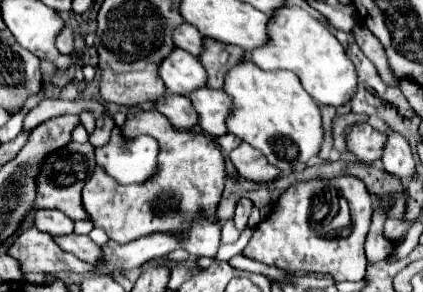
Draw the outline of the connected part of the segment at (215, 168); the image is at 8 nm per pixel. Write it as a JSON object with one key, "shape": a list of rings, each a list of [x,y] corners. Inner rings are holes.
{"shape":[[[132,111],[120,131],[126,139],[150,135],[158,141],[158,173],[142,185],[120,185],[102,167],[96,166],[82,191],[82,203],[92,217],[94,227],[102,227],[108,237],[120,245],[152,233],[174,233],[180,239],[186,239],[192,219],[198,213],[206,217],[214,215],[222,197],[226,169],[220,149],[212,137],[204,133],[174,129],[158,111]]]}

